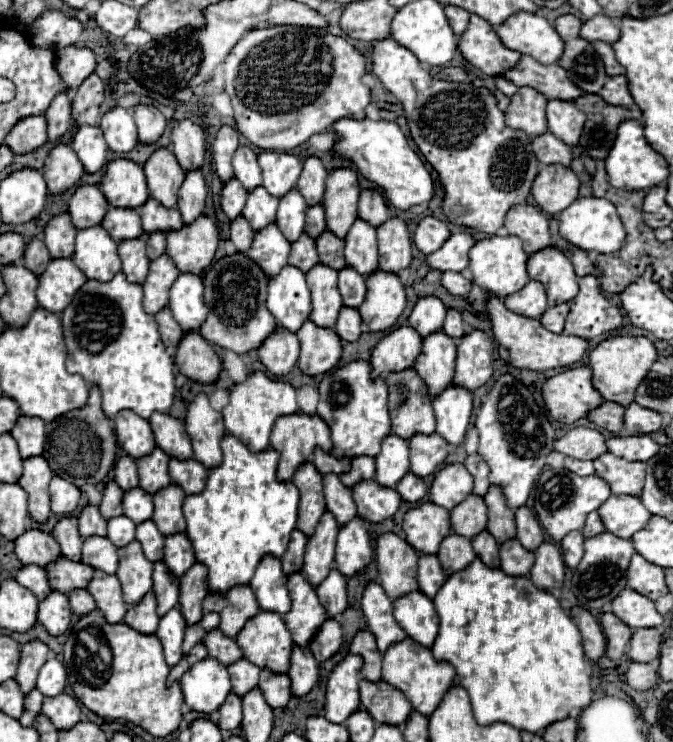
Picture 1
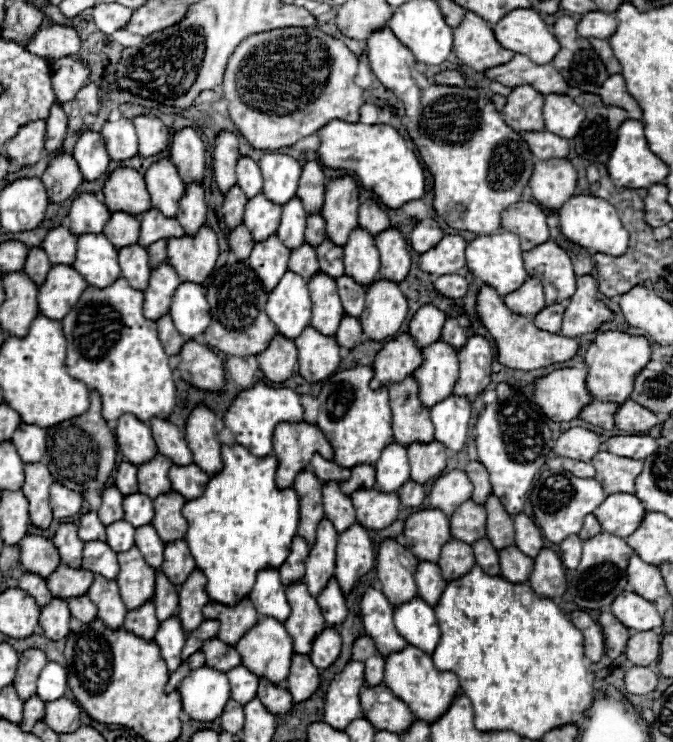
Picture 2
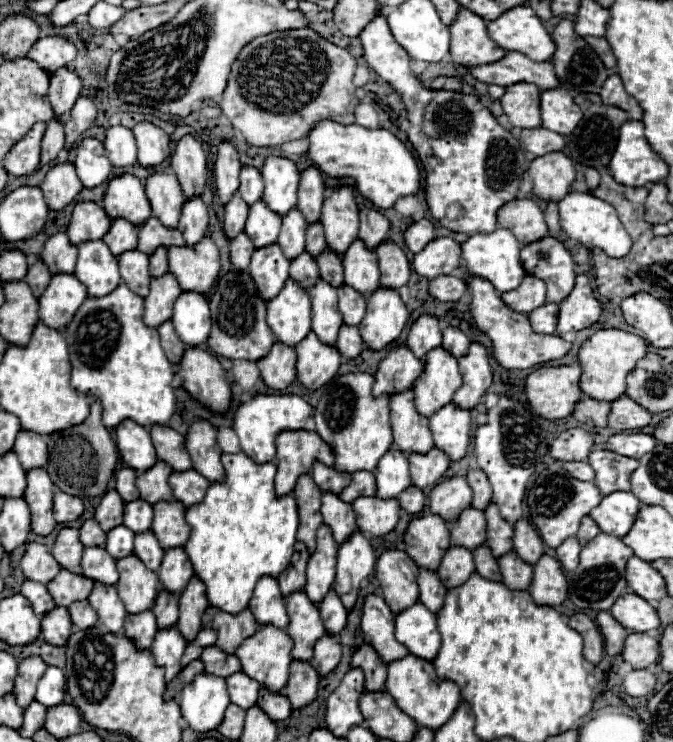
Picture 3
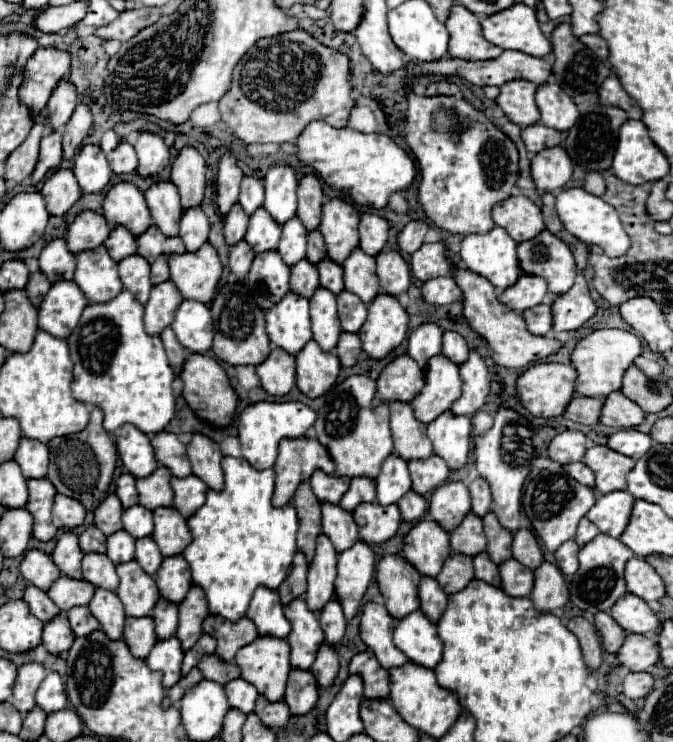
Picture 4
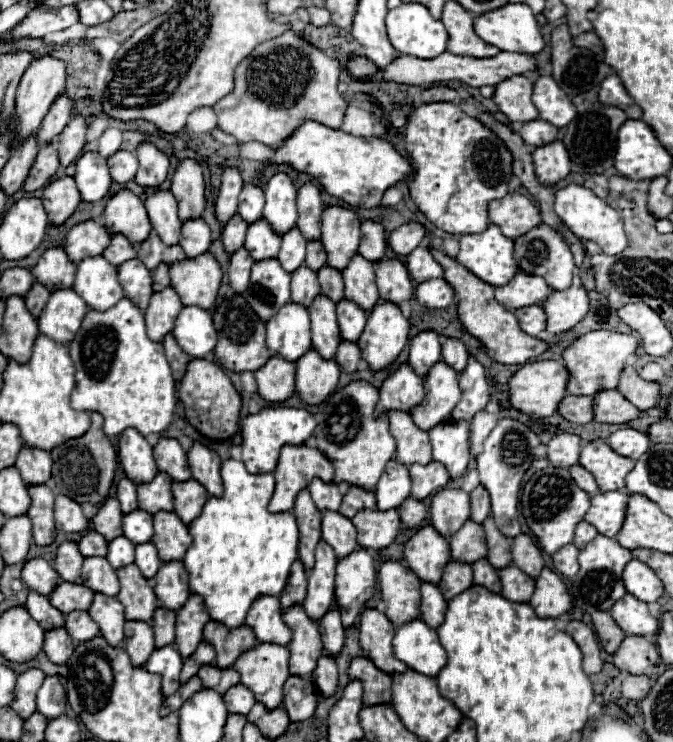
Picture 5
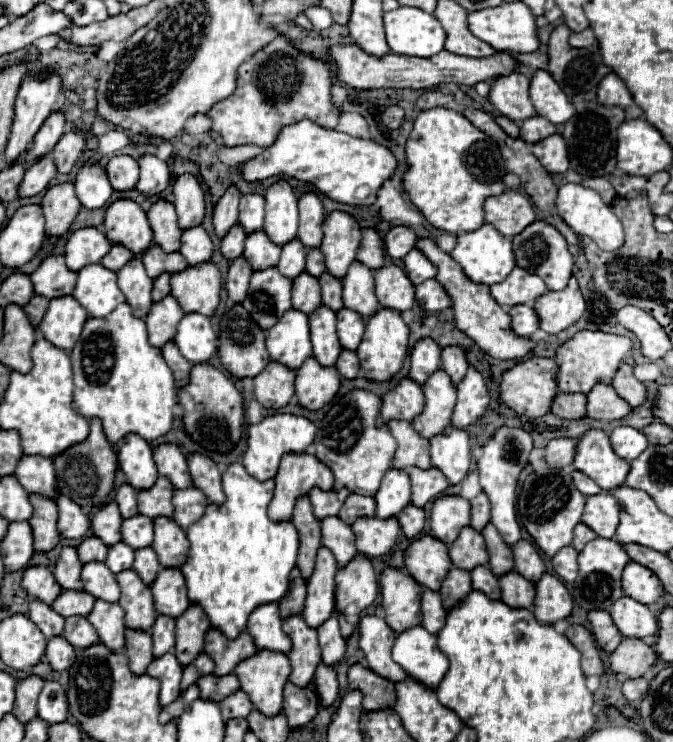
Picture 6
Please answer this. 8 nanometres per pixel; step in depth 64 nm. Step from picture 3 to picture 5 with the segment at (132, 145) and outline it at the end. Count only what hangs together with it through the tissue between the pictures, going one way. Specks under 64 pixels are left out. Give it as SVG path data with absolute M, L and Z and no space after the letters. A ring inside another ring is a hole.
M118 150L108 158L108 168L110 176L114 182L126 184L128 180L134 180L136 170L138 170L138 158L130 150Z

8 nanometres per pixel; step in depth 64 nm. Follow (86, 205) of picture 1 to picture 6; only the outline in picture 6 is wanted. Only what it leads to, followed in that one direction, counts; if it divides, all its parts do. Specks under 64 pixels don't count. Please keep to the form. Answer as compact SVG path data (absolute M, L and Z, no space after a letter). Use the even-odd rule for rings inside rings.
M88 226L88 228L74 230L66 242L66 252L64 252L66 264L70 270L78 272L86 264L100 262L108 252L108 248L110 248L110 242L106 234L100 232L98 228Z

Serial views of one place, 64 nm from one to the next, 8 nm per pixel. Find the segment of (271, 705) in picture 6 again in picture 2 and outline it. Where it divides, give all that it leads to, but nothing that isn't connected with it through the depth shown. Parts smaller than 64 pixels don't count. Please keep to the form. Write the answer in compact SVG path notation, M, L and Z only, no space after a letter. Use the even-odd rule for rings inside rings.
M264 616L258 620L258 624L254 624L236 644L236 650L240 652L242 656L242 664L248 666L248 670L252 668L252 672L256 676L264 676L276 684L284 682L288 678L288 670L290 670L290 660L292 660L292 654L294 654L294 648L292 648L292 638L290 634L286 632L284 624L278 622L276 618L270 618L270 616Z

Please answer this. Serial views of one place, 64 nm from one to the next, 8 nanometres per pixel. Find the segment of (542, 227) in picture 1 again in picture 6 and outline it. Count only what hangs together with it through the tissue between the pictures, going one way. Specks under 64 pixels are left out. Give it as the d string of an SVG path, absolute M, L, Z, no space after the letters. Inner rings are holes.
M512 190L502 196L492 196L484 204L484 222L496 226L498 232L508 238L520 234L536 218L534 204L526 196Z

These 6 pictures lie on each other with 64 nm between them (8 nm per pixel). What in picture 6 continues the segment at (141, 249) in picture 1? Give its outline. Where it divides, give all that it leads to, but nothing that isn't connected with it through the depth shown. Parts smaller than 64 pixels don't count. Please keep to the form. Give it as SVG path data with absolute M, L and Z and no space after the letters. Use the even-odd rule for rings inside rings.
M134 258L118 270L118 284L126 302L134 308L138 318L144 318L152 306L152 278L148 276L142 260Z

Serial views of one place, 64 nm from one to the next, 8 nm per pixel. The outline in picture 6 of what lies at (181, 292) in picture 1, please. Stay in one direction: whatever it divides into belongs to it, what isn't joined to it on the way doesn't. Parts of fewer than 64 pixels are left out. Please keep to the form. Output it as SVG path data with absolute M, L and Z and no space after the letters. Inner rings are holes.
M188 312L180 318L174 344L190 364L206 364L218 350L218 338L208 316Z

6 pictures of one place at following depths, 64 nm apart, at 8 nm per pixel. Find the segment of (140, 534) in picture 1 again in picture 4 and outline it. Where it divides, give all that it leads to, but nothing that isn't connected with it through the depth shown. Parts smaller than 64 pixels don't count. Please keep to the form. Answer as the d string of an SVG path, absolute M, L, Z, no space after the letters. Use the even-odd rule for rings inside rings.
M146 536L144 540L136 540L136 556L134 558L148 574L156 574L156 570L160 568L162 560L164 560L164 556L160 554L160 548L152 540L152 536Z

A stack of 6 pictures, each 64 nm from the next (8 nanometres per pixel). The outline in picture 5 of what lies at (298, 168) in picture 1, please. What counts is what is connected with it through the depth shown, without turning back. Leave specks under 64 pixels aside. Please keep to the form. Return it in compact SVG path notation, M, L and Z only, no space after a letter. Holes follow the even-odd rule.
M276 172L264 188L266 206L264 216L270 222L272 230L284 236L298 220L296 210L296 188L292 178L286 172Z

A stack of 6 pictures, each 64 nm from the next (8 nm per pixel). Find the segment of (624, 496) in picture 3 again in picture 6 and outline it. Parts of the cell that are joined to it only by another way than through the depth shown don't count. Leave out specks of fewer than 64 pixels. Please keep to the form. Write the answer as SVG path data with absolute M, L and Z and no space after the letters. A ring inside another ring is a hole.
M612 494L588 496L582 524L590 526L602 538L612 538L620 524L620 502Z

